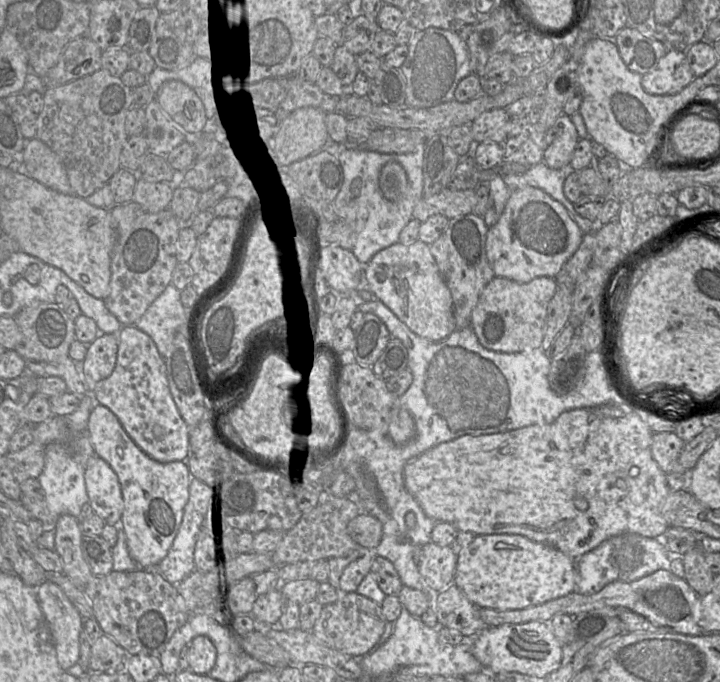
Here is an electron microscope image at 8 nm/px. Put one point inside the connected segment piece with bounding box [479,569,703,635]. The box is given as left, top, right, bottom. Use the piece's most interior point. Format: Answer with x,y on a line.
661,602

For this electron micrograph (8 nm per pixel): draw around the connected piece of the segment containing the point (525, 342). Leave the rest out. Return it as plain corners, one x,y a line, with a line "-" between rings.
494,277
481,292
471,314
470,328
488,350
518,353
542,348
547,308
558,284
554,278
538,277
528,283

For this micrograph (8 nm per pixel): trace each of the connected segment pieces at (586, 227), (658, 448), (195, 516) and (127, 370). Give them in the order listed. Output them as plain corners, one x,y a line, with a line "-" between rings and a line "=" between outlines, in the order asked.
541,162
533,166
529,171
520,175
505,175
502,176
505,184
511,189
521,189
533,187
543,190
554,200
561,203
568,211
572,220
579,226
585,234
595,232
597,223
582,218
576,211
574,204
571,203
563,193
564,181
574,171
569,165
561,169
553,169
=
674,432
654,433
652,436
651,453
653,459
657,462
661,470
668,477
668,484
673,489
687,488
687,474
690,471
685,469
679,463
679,455
685,446
685,442
=
192,478
189,499
176,537
166,557
155,567
170,583
179,583
195,571
194,550
208,502
215,489
=
135,325
123,326
117,333
118,351
111,375
92,386
91,394
99,405
109,408
135,444
152,459
168,463
185,461
189,454
191,428
181,417
171,395
166,365
153,339

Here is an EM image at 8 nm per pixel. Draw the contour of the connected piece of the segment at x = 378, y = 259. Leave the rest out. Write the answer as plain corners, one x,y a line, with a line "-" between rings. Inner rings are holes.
420,240
409,245
397,242
377,252
365,264
364,276
365,288
416,335
442,341
457,328
451,292
430,252
430,245

